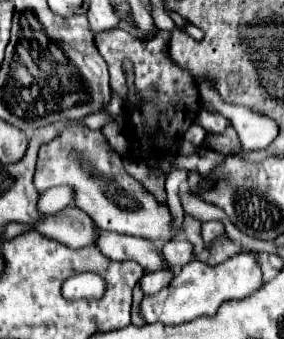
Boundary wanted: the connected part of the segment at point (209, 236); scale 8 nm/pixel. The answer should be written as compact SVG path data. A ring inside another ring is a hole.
M215 220L203 222L203 240L205 240L205 246L209 246L219 236L225 236L225 228L223 228L221 222L215 222Z

